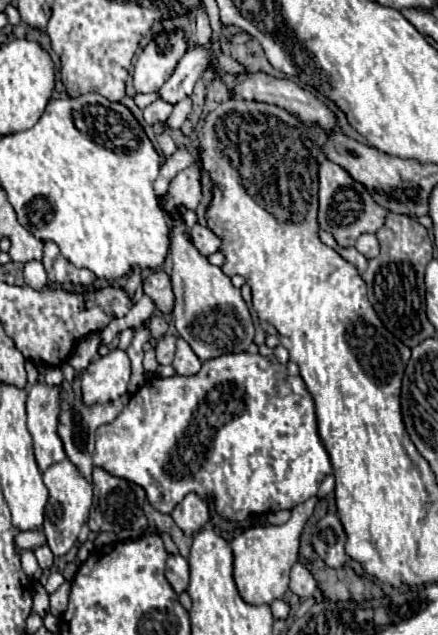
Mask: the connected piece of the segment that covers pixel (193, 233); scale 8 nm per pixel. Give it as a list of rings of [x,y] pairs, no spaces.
[[[195,225],[191,231],[189,231],[189,237],[191,237],[191,243],[197,247],[197,251],[207,257],[211,253],[215,253],[221,245],[221,241],[217,239],[217,235],[213,235],[205,225]]]

